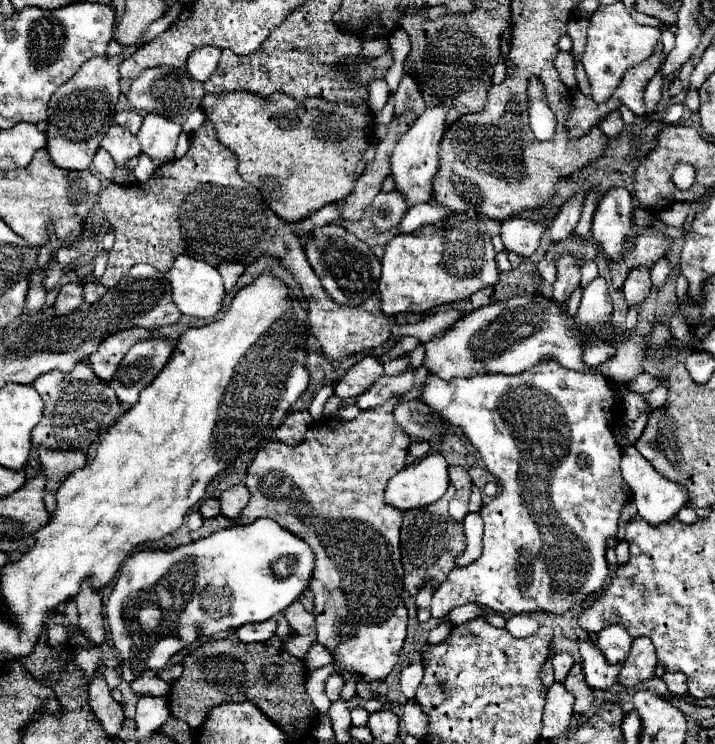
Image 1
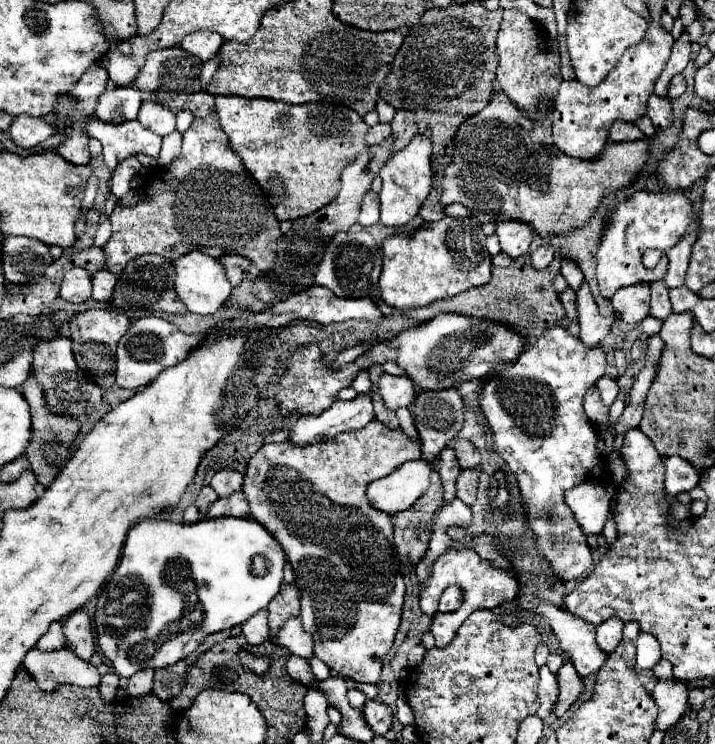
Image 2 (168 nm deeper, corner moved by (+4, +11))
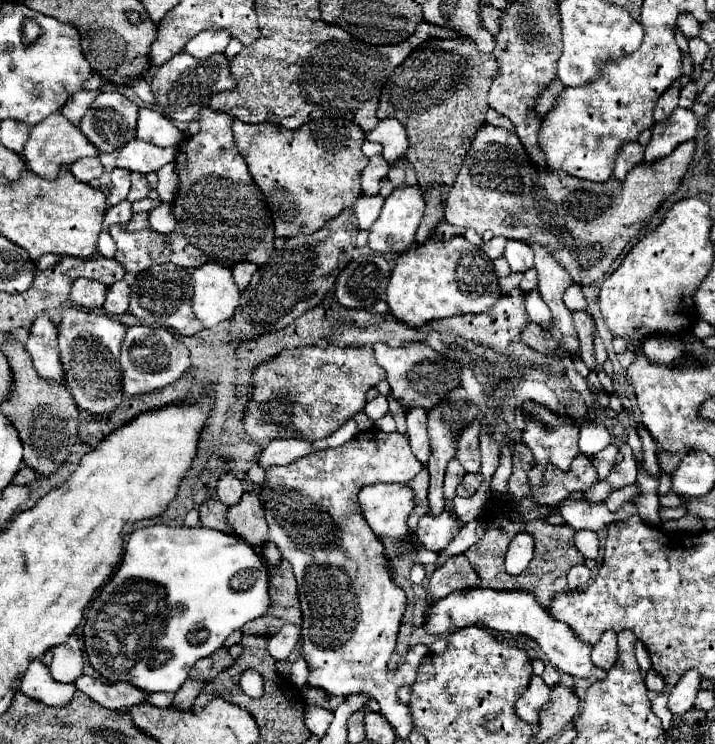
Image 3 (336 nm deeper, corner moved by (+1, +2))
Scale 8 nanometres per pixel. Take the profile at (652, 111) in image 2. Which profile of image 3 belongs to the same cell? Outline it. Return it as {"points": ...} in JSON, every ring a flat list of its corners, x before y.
{"points":[[677,108,671,116,669,122,661,122,653,126,653,138,649,142,649,148,645,146,643,162,651,164,659,158,669,156,681,142,687,142,697,136,697,118,691,110,687,108]]}

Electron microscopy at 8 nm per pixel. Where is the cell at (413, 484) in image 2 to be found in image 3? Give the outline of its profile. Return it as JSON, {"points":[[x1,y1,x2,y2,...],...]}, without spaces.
{"points":[[369,484,359,490,359,508,377,538,409,538,407,518,413,492,405,484]]}

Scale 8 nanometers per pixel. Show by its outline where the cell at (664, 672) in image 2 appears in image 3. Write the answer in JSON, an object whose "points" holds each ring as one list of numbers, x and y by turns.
{"points":[[647,670,647,676,645,676,645,686,647,690,653,690,653,692,663,692,665,690,665,682,663,678,657,674,657,670]]}

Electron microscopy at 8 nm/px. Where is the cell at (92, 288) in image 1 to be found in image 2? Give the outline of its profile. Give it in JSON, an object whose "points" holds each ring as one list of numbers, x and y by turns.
{"points":[[96,271,92,275,92,299,96,301,108,301,110,299,110,293,114,289,114,283,116,283,116,275,110,273,110,271]]}

